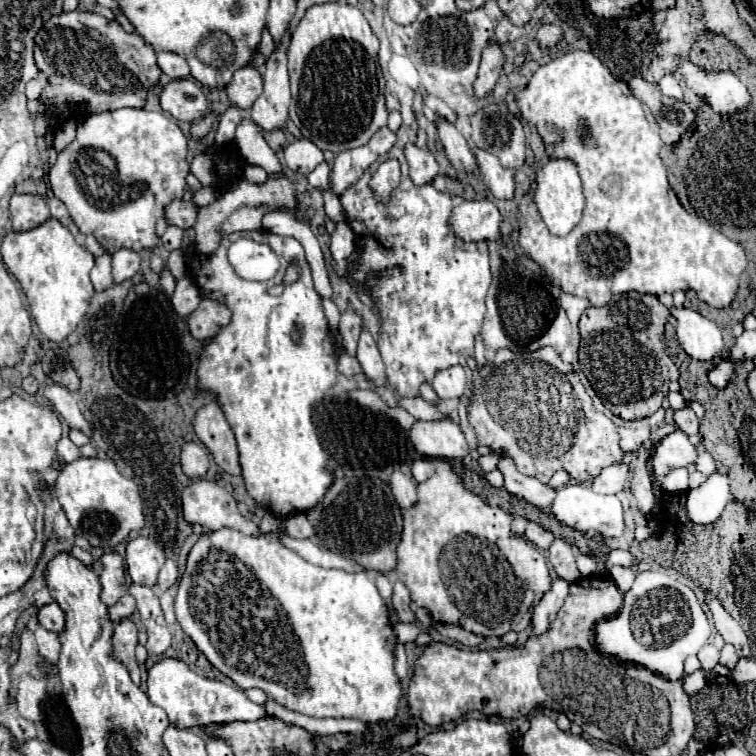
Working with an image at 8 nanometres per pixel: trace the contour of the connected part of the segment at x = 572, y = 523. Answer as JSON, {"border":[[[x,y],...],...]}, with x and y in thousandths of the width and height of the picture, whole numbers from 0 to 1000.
{"border":[[[761,639],[747,642],[737,649],[734,665],[729,671],[729,679],[747,694],[779,705],[779,708],[798,708],[798,710],[819,710],[824,705],[824,671],[821,663],[813,655],[792,655],[782,644]]]}

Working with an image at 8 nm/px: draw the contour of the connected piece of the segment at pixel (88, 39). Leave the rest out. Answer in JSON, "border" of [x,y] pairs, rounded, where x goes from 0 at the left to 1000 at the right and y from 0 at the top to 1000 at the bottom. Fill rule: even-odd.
{"border":[[[83,15],[81,20],[70,20],[46,46],[44,75],[49,91],[60,97],[65,107],[52,128],[52,134],[62,142],[60,157],[94,157],[160,142],[192,142],[194,123],[210,110],[213,102],[213,91],[205,83],[202,62],[192,60],[179,44],[168,44],[152,25],[142,25],[126,15]]]}

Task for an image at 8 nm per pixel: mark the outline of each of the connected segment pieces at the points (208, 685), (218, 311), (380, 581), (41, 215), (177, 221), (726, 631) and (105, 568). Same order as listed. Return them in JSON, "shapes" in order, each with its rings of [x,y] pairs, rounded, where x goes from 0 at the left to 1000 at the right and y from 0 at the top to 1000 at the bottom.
{"shapes":[[[[216,872],[197,885],[194,922],[202,933],[213,935],[221,943],[224,956],[237,964],[298,959],[311,954],[340,954],[356,946],[351,935],[335,930],[321,911],[263,896],[237,872]]],[[[266,396],[266,403],[247,419],[247,433],[258,448],[274,451],[303,425],[306,411],[298,403],[279,396]]],[[[499,758],[499,761],[496,761],[496,771],[499,771],[499,779],[501,779],[504,790],[507,790],[507,792],[515,792],[517,784],[520,784],[517,763],[515,763],[515,761],[504,761],[504,758]]],[[[20,255],[15,261],[12,276],[15,276],[17,306],[38,306],[67,287],[65,274],[54,258]]],[[[229,263],[221,274],[218,274],[218,290],[224,298],[231,298],[242,306],[253,303],[258,290],[261,290],[261,274],[250,266],[242,263]]],[[[935,787],[935,800],[938,800],[940,811],[943,811],[943,824],[946,824],[948,835],[954,837],[956,848],[964,851],[964,853],[970,853],[972,861],[975,861],[975,866],[978,866],[980,872],[983,872],[983,869],[993,869],[991,851],[988,851],[988,840],[983,837],[980,827],[954,803],[954,798],[951,798],[948,792],[943,792],[943,790]]],[[[139,731],[131,742],[123,745],[123,755],[131,761],[131,769],[136,774],[136,798],[139,800],[149,800],[157,795],[160,787],[168,784],[168,774],[165,774],[165,747],[163,747],[163,737],[155,731]]]]}

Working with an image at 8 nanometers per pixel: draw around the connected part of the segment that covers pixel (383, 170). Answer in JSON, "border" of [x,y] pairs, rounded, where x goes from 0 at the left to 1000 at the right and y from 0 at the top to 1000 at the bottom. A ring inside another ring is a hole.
{"border":[[[512,210],[501,216],[499,226],[488,237],[488,250],[493,253],[493,261],[501,269],[512,269],[517,263],[517,255],[525,250],[530,226],[528,226],[528,213],[525,210]]]}

